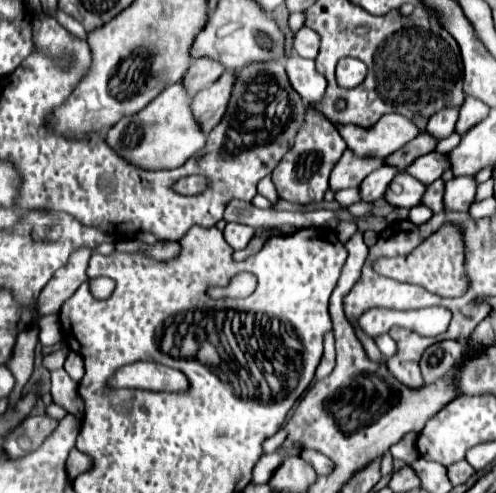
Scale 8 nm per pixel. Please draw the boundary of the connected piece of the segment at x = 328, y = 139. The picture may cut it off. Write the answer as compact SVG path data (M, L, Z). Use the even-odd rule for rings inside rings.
M308 107L306 123L298 131L298 137L292 149L284 155L284 159L272 171L272 181L276 185L278 197L290 203L300 203L300 205L322 201L324 193L328 191L328 175L344 151L346 151L346 143L340 137L338 129L330 121L326 121L322 113Z

